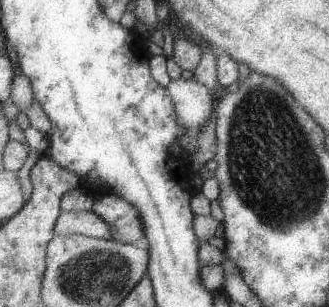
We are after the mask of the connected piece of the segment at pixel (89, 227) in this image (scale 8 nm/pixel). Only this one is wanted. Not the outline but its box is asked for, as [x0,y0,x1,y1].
[56,211,113,240]

